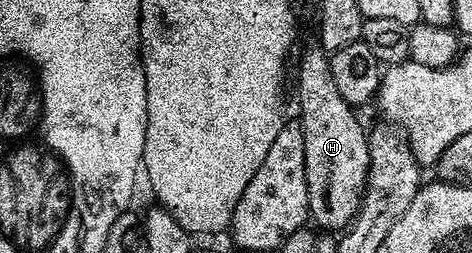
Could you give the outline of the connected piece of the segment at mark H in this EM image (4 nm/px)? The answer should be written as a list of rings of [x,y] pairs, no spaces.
[[[313,46],[302,56],[302,61],[298,64],[298,116],[297,123],[302,126],[304,134],[304,178],[308,182],[308,206],[310,207],[309,219],[313,221],[319,229],[325,230],[330,234],[338,234],[349,228],[354,221],[354,215],[358,213],[358,207],[362,205],[362,195],[366,189],[366,175],[368,174],[368,162],[370,161],[370,142],[368,139],[367,129],[362,129],[362,124],[358,121],[355,109],[348,102],[344,102],[344,98],[340,98],[340,90],[336,90],[336,82],[332,82],[332,70],[330,69],[330,57],[323,52],[321,47]]]

